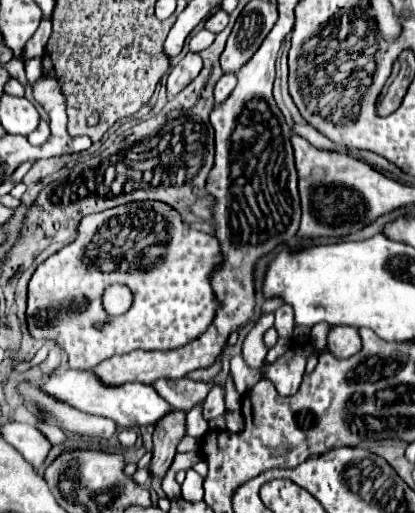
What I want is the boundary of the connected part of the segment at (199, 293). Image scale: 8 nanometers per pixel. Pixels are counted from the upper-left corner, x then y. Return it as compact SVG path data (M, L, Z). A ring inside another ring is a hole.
M146 201L133 205L133 209L138 213L142 210L150 210L156 214L162 214L166 218L166 222L170 224L168 230L168 252L162 256L162 262L152 266L150 270L108 270L102 272L100 268L104 268L104 264L108 264L108 242L114 242L116 238L116 224L124 224L124 214L130 214L132 208L128 206L120 206L111 208L98 214L90 214L84 216L80 230L78 230L78 238L68 244L66 248L62 248L60 252L56 252L54 256L50 256L44 264L40 264L30 280L28 286L28 328L30 334L34 338L46 338L46 340L54 340L58 342L66 354L68 354L68 362L70 368L74 370L92 370L94 366L98 366L102 360L112 358L116 354L128 354L132 350L170 350L170 348L180 348L184 344L188 344L192 338L200 336L200 332L204 332L208 328L208 324L212 322L212 316L216 314L216 296L212 296L212 286L210 286L210 272L212 268L216 268L216 264L220 264L220 250L216 244L216 238L204 232L196 232L192 228L188 228L180 214L176 214L174 208L168 208L168 204L160 204L158 201ZM96 240L102 246L96 246L96 250L87 250L87 246ZM112 282L120 282L126 284L132 294L134 294L134 306L124 314L124 316L106 316L102 310L102 292L108 284Z

